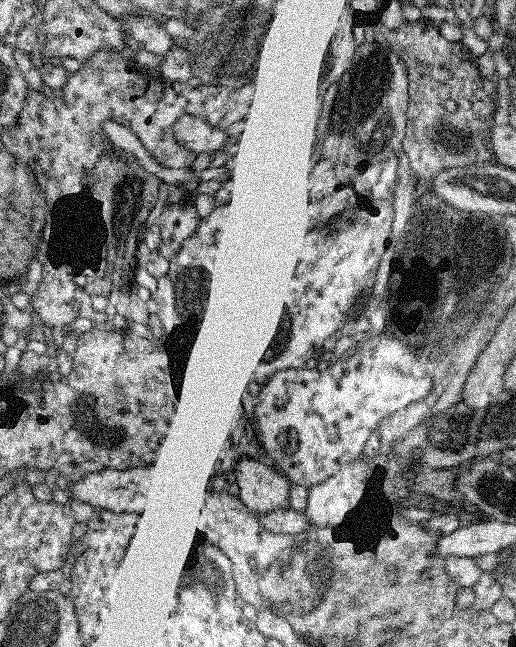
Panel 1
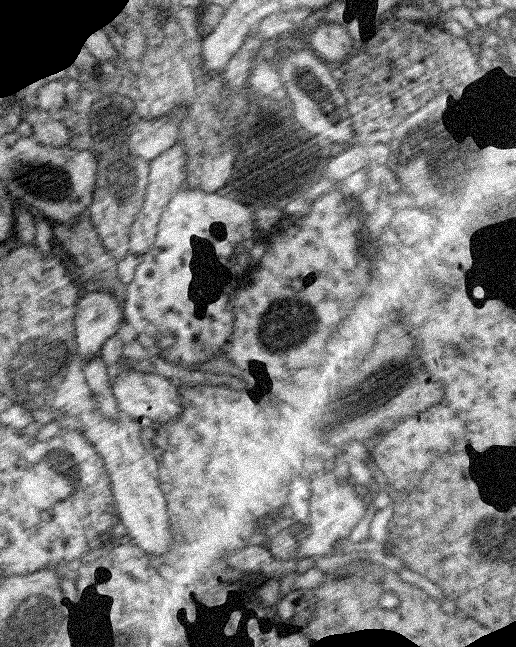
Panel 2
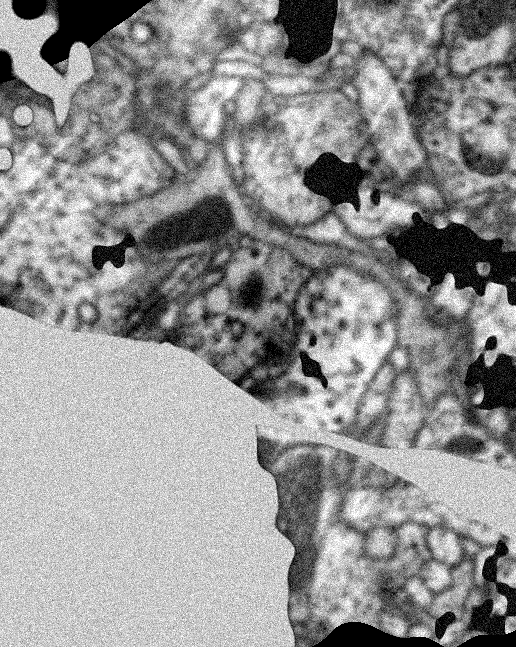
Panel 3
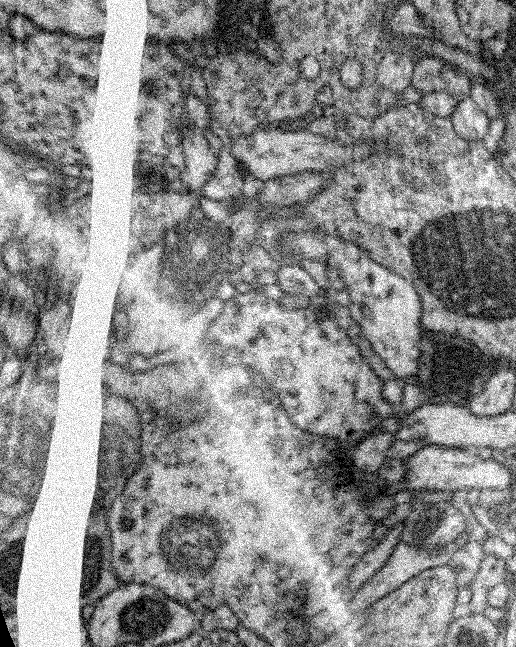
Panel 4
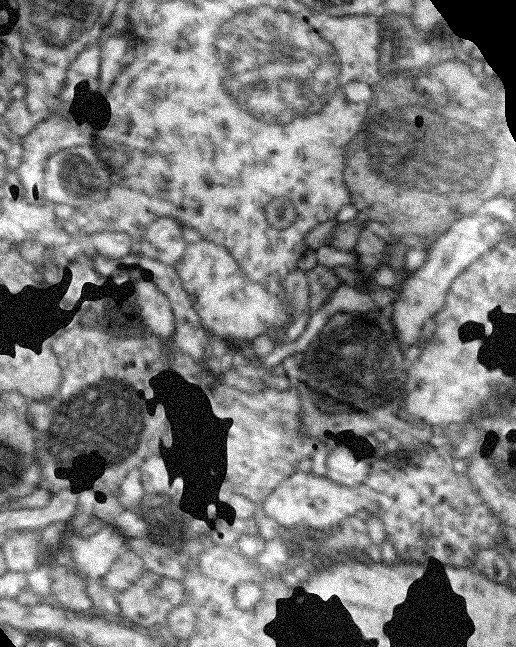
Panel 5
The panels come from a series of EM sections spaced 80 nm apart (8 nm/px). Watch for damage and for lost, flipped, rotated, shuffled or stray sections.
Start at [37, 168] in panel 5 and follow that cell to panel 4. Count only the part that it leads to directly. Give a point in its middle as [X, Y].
[407, 561]

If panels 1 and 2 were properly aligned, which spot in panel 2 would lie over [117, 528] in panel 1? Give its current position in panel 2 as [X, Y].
[100, 507]

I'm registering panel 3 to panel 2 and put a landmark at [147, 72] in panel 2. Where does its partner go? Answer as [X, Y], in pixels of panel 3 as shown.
[338, 587]

